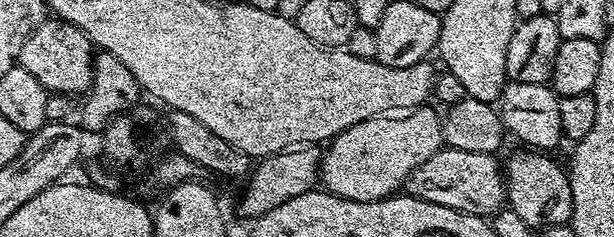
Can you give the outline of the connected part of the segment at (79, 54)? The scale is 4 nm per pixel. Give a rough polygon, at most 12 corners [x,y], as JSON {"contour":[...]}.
{"contour":[[46,18],[19,65],[46,91],[77,95],[95,48],[75,25]]}

